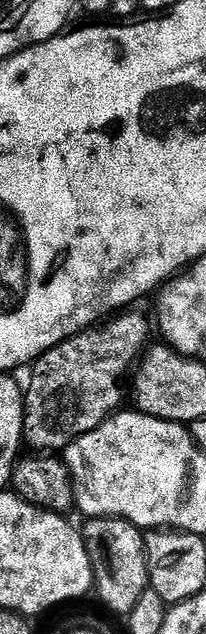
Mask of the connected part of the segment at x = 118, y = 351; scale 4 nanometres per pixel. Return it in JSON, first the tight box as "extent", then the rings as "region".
{"extent":[24,310,148,452],"region":[[[125,310],[103,325],[81,331],[31,364],[32,380],[24,391],[24,443],[32,446],[33,452],[63,452],[75,439],[98,429],[121,410],[126,380],[148,339],[148,319],[136,310]]]}

